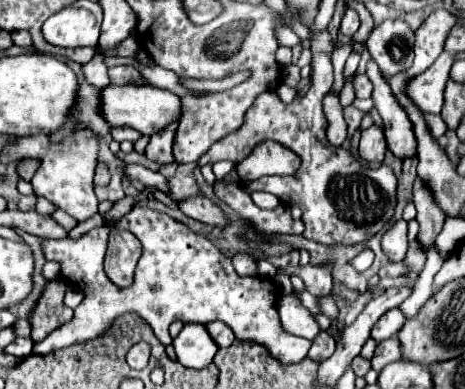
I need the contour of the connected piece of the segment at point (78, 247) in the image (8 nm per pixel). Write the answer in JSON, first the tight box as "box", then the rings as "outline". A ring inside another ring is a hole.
{"box":[19,205,311,365],"outline":[[[133,205],[133,209],[127,215],[123,215],[115,227],[139,235],[141,241],[137,277],[129,289],[119,289],[117,285],[113,285],[103,271],[109,225],[91,229],[81,239],[73,241],[66,237],[68,233],[51,215],[39,215],[35,209],[31,209],[23,213],[23,219],[19,219],[19,229],[47,239],[41,243],[45,259],[61,263],[59,275],[67,283],[77,285],[85,295],[83,303],[75,309],[71,321],[55,329],[55,333],[51,333],[45,341],[35,343],[33,347],[35,355],[47,355],[55,349],[63,349],[79,341],[91,341],[99,337],[99,333],[103,333],[103,329],[107,329],[107,325],[115,317],[133,311],[139,313],[151,325],[155,337],[164,346],[172,343],[169,333],[171,321],[179,319],[183,323],[205,325],[217,319],[227,323],[239,341],[251,341],[263,345],[269,351],[269,355],[283,365],[293,365],[307,357],[311,341],[303,337],[295,337],[283,329],[277,313],[275,285],[269,279],[239,277],[231,265],[231,259],[227,259],[213,243],[207,243],[205,237],[195,235],[191,231],[179,233],[179,221],[171,219],[165,213],[153,211],[149,207]]]}

